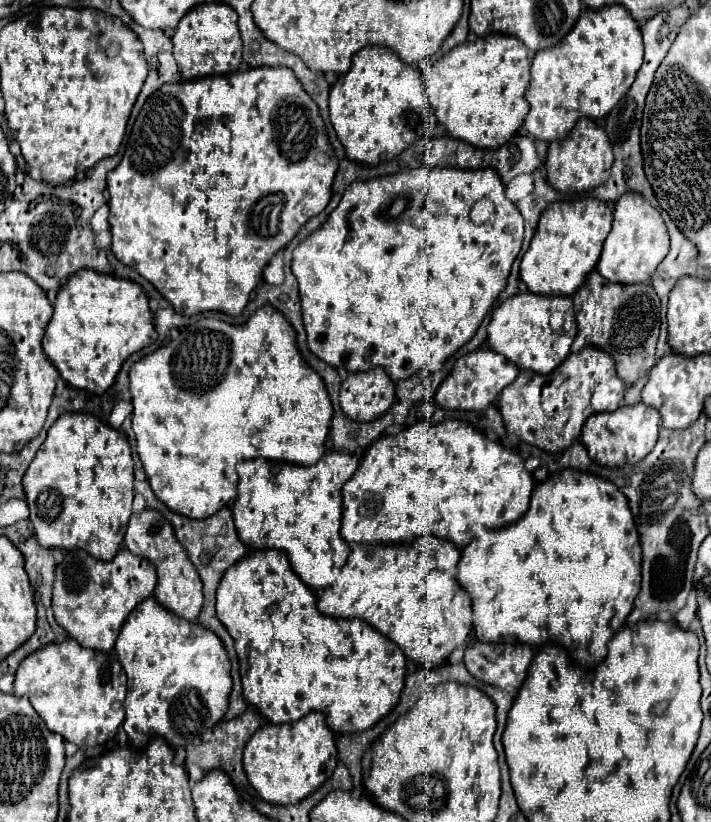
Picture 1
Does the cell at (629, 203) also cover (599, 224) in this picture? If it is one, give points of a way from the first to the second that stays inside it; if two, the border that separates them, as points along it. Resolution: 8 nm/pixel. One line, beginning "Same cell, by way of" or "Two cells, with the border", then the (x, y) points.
Two cells, with the border (595, 269), (598, 260), (600, 259), (604, 242), (606, 241), (606, 238), (608, 237), (608, 234), (610, 233), (613, 224), (614, 204)

